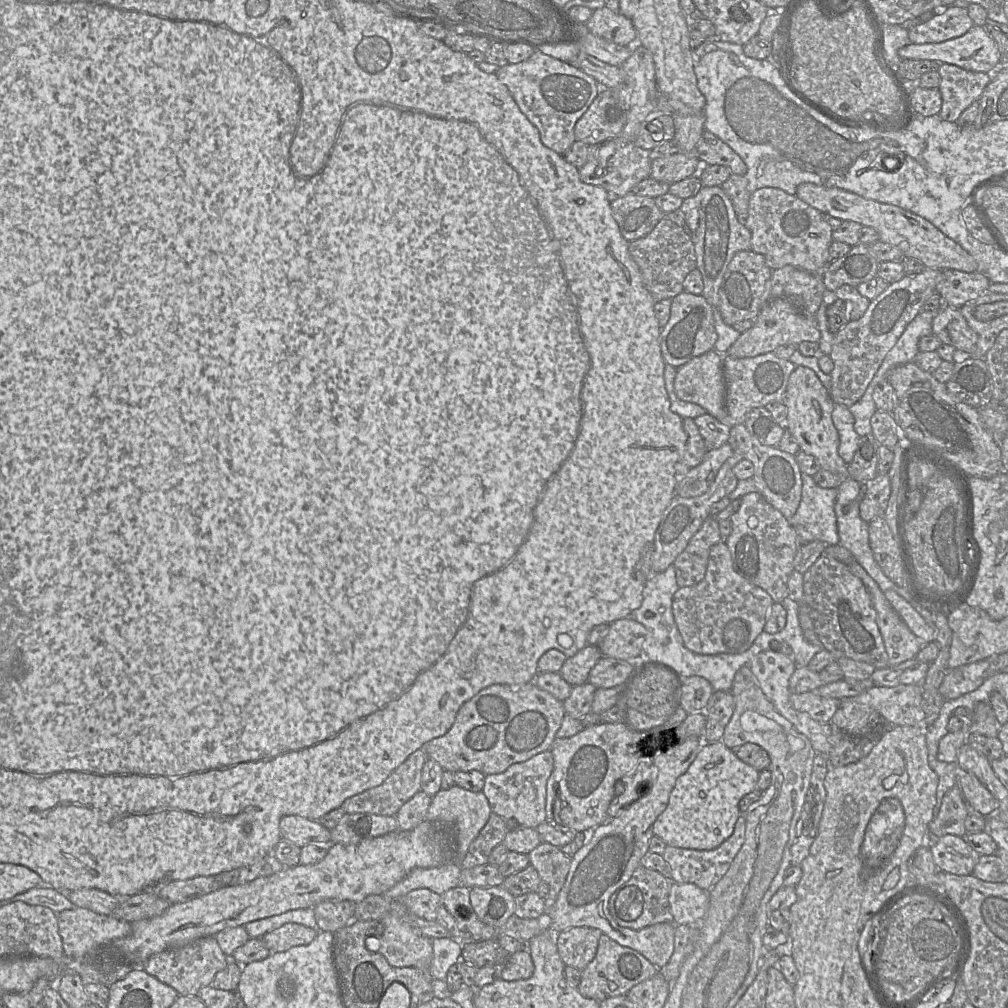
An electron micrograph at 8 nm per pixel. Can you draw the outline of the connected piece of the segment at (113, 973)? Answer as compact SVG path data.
M74 907L55 913L63 952L71 960L71 969L87 983L102 983L107 986L123 979L135 964L123 959L116 944L131 932L131 923L113 915L102 915L82 907Z

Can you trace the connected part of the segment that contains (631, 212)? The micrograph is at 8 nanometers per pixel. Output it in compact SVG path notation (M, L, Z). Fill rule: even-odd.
M634 193L613 197L611 208L621 234L628 242L647 236L665 217L654 198Z

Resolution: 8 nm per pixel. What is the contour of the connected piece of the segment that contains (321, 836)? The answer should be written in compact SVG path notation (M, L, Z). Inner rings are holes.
M287 815L280 819L281 839L286 839L300 848L316 843L329 844L331 831L317 820L309 820L298 815Z

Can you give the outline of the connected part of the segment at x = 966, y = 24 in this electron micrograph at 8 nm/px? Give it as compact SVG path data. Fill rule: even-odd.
M951 5L941 14L909 29L912 44L940 43L965 34L973 26L966 8Z

